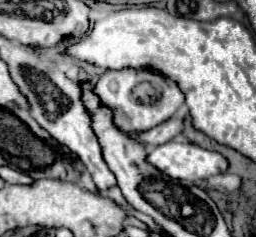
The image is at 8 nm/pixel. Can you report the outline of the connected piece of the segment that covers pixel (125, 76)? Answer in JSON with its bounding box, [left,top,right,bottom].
[93,69,185,133]

